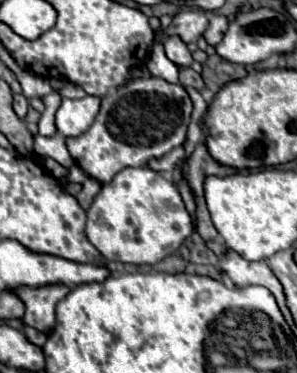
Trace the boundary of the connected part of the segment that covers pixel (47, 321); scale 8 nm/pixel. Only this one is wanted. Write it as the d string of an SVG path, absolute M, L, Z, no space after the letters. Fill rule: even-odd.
M52 285L52 287L38 289L38 291L22 289L22 291L16 291L16 295L26 305L24 323L48 335L54 329L56 303L68 295L68 289L62 285Z

